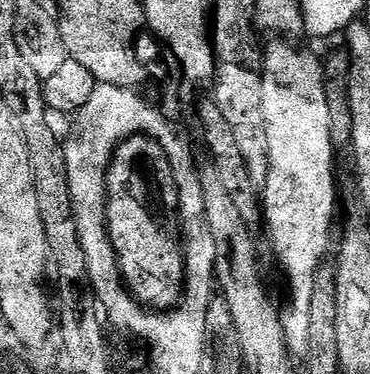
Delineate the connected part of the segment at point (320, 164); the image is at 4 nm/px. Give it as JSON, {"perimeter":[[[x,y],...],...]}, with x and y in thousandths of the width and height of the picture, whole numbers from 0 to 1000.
{"perimeter":[[[789,110],[722,118],[708,147],[708,291],[719,302],[719,369],[730,374],[730,463],[708,505],[714,596],[735,615],[735,660],[757,690],[757,714],[778,743],[778,813],[757,832],[762,880],[781,941],[800,955],[832,947],[830,925],[849,877],[843,807],[851,741],[878,701],[886,626],[908,575],[908,473],[897,463],[892,294],[884,278],[878,182],[832,136],[797,126]]]}

